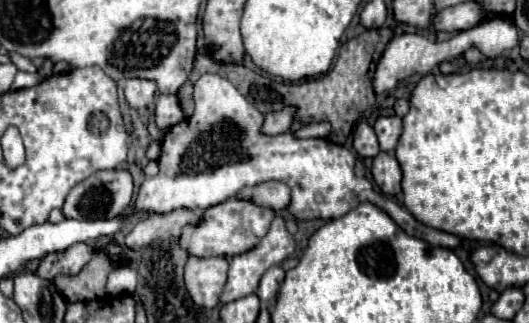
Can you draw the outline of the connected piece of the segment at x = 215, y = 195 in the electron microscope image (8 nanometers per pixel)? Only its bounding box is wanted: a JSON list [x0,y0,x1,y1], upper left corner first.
[136,74,462,248]

